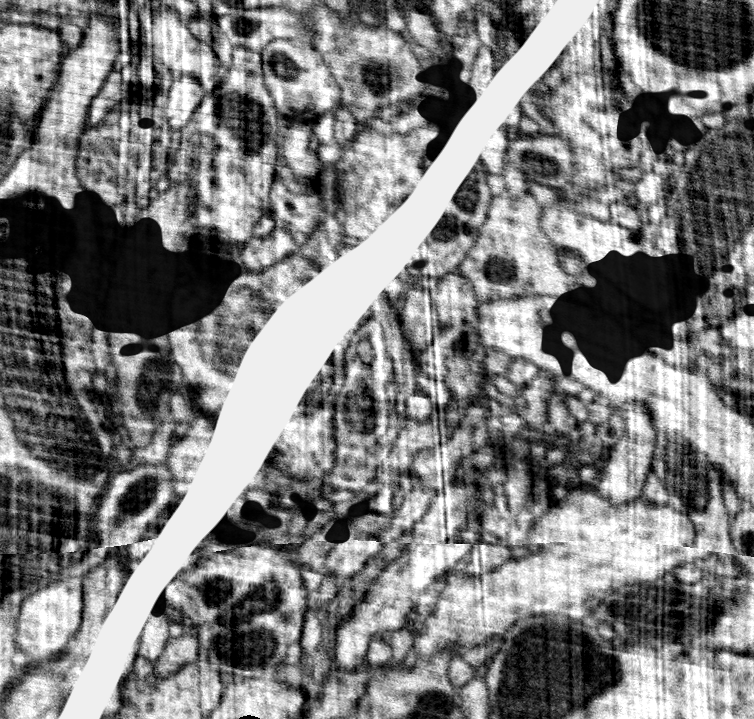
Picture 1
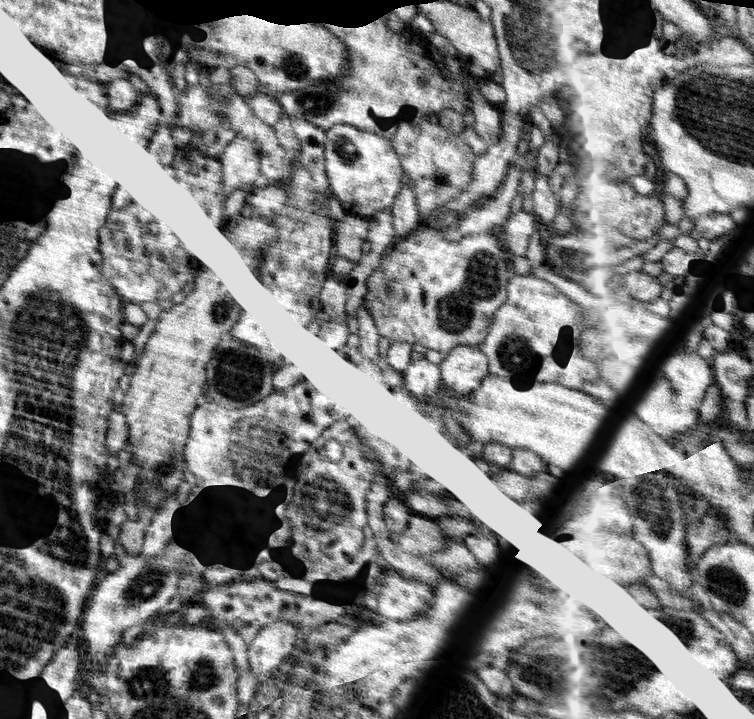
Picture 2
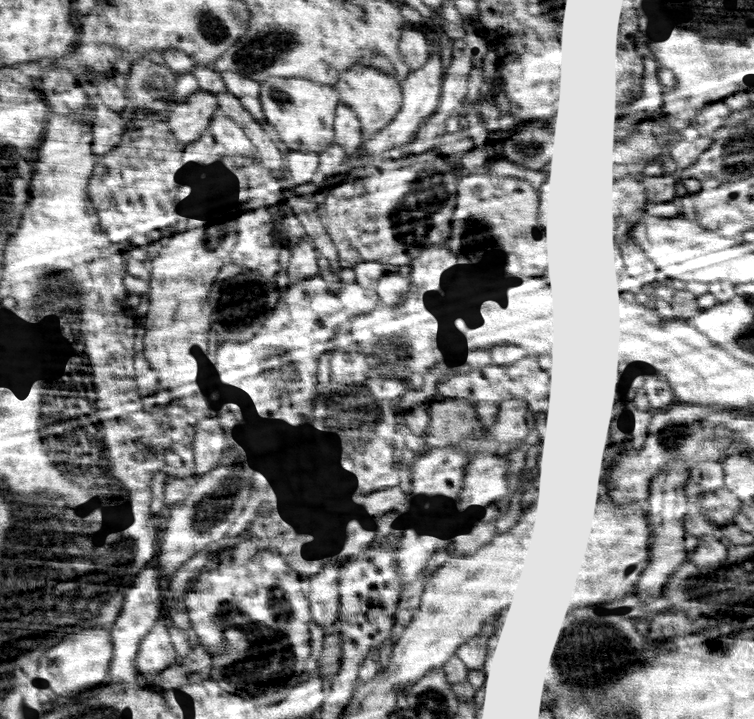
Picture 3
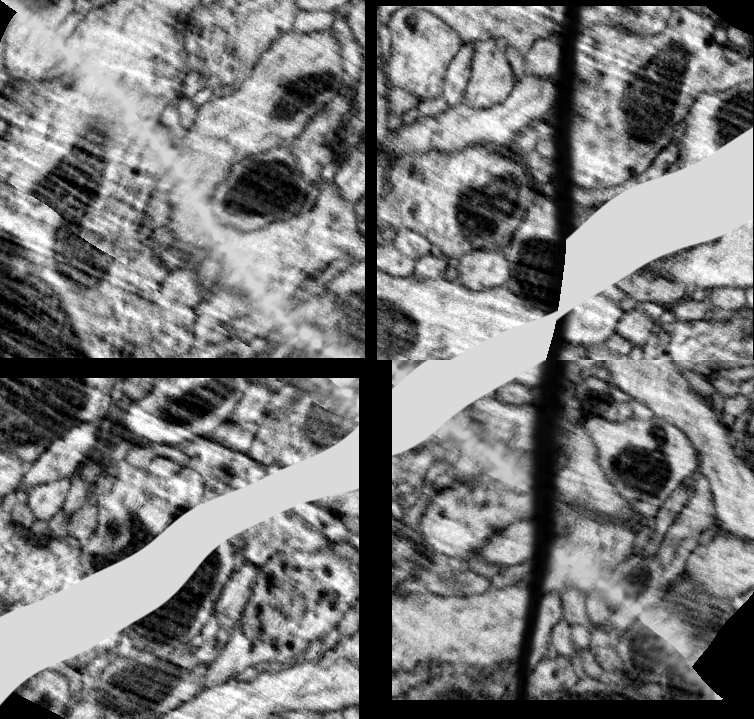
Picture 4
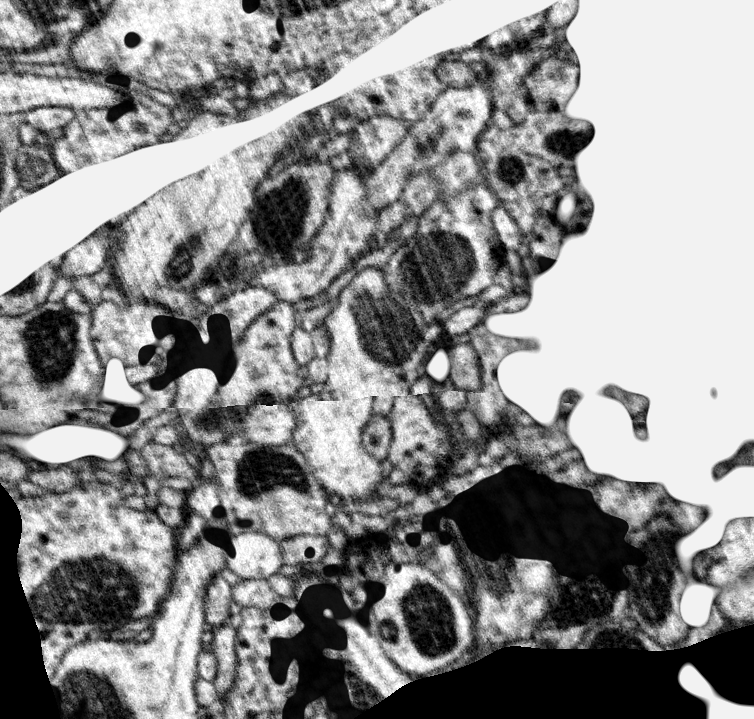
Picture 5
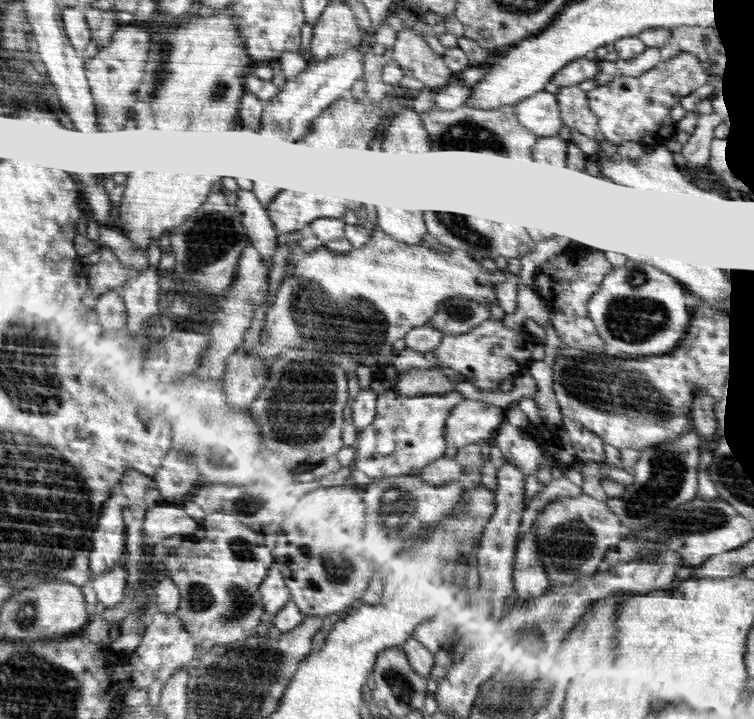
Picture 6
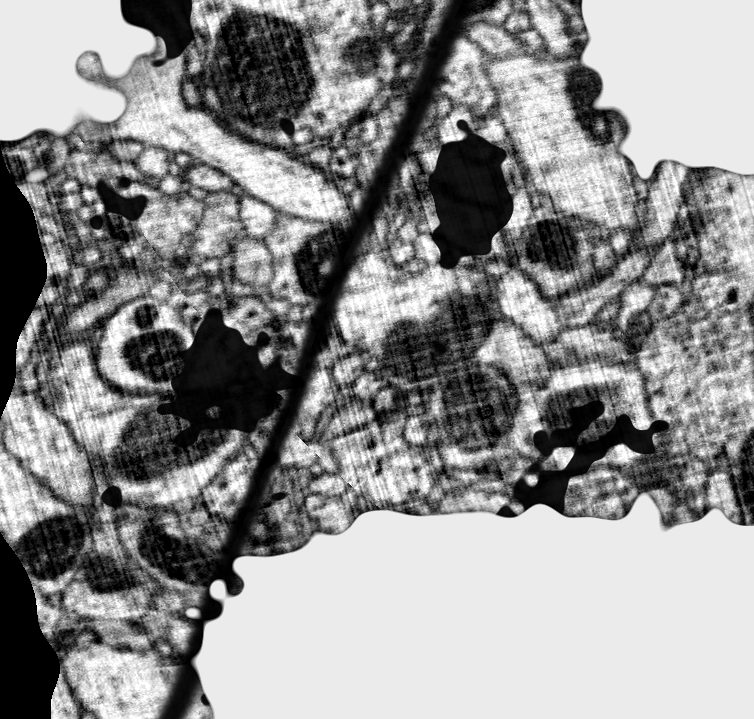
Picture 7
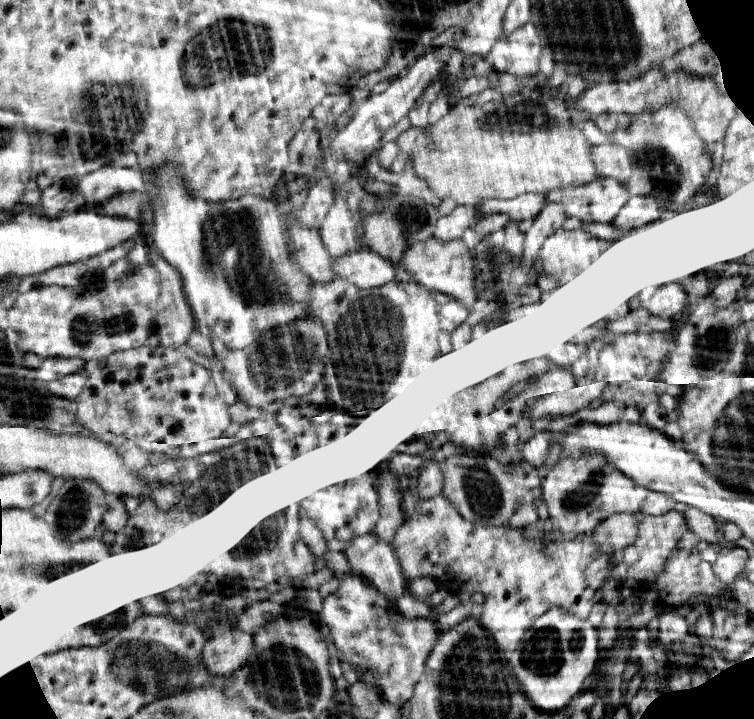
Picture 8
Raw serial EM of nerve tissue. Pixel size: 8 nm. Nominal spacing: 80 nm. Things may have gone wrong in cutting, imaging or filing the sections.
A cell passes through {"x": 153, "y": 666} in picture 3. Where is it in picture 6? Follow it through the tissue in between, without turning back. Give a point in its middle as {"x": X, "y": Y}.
{"x": 110, "y": 586}

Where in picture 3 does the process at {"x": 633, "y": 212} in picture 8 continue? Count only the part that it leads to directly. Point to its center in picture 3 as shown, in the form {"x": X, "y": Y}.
{"x": 349, "y": 134}

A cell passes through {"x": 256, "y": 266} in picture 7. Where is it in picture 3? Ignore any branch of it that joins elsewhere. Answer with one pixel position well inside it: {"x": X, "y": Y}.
{"x": 637, "y": 264}

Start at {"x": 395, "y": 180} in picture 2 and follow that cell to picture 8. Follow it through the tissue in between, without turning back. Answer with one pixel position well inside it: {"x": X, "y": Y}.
{"x": 599, "y": 202}

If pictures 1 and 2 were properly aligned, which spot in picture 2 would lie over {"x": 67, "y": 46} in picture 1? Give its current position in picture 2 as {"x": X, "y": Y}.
{"x": 111, "y": 99}

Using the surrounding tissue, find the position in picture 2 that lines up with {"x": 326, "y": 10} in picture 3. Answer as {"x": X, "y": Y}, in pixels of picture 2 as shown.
{"x": 411, "y": 66}

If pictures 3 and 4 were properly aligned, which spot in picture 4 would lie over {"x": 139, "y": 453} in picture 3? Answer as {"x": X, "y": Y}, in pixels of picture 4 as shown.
{"x": 134, "y": 302}

